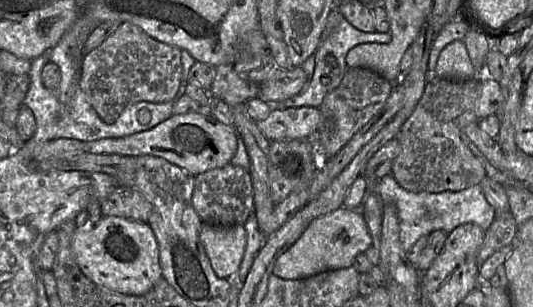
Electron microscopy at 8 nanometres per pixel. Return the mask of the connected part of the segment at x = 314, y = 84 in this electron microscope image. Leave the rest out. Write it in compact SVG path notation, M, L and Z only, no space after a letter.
M346 19L340 20L337 28L325 40L322 41L315 53L315 67L310 80L304 85L301 92L291 98L270 105L273 110L285 110L294 107L320 107L325 97L335 90L341 83L348 70L346 56L355 46L364 43L390 43L392 37L390 32L379 33L362 32L353 27Z

